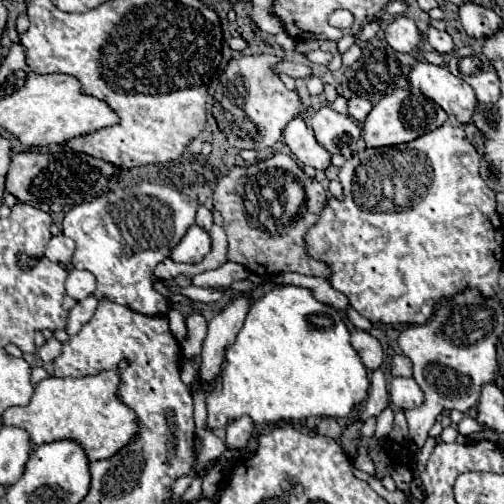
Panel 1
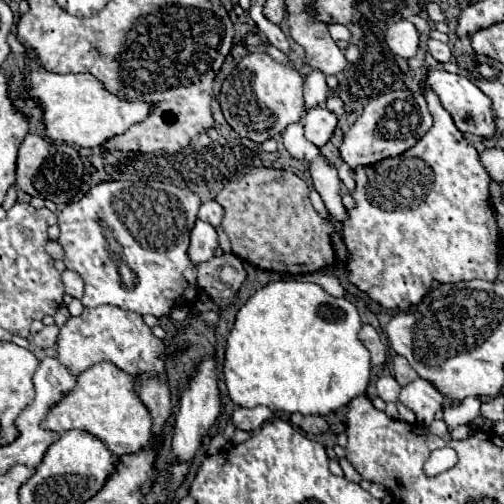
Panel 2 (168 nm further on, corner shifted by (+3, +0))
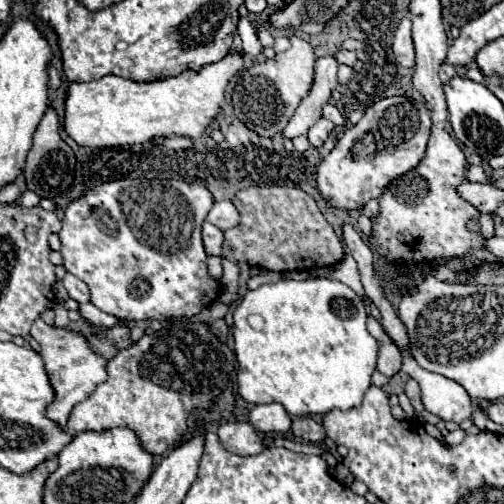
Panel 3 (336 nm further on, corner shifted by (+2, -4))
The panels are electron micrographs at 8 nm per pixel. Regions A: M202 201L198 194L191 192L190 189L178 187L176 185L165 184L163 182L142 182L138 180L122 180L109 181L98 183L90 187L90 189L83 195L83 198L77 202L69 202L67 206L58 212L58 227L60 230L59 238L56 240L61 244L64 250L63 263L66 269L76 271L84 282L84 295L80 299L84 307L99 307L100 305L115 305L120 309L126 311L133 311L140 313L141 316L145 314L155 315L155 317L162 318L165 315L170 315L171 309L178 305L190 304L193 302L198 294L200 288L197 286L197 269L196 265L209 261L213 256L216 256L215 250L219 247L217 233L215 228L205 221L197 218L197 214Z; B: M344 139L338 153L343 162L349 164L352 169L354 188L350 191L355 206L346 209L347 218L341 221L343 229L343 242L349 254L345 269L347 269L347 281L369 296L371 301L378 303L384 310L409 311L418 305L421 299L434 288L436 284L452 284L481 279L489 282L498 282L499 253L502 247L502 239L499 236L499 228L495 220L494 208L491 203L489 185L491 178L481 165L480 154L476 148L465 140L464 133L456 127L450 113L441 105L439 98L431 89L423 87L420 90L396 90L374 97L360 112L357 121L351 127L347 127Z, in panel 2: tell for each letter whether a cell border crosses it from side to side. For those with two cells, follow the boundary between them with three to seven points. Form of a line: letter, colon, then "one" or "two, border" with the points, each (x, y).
A: two, border (197, 218), (190, 230), (187, 247), (187, 255), (195, 265)
B: two, border (423, 91), (432, 116), (429, 128), (405, 151), (371, 164), (359, 164), (352, 170)

